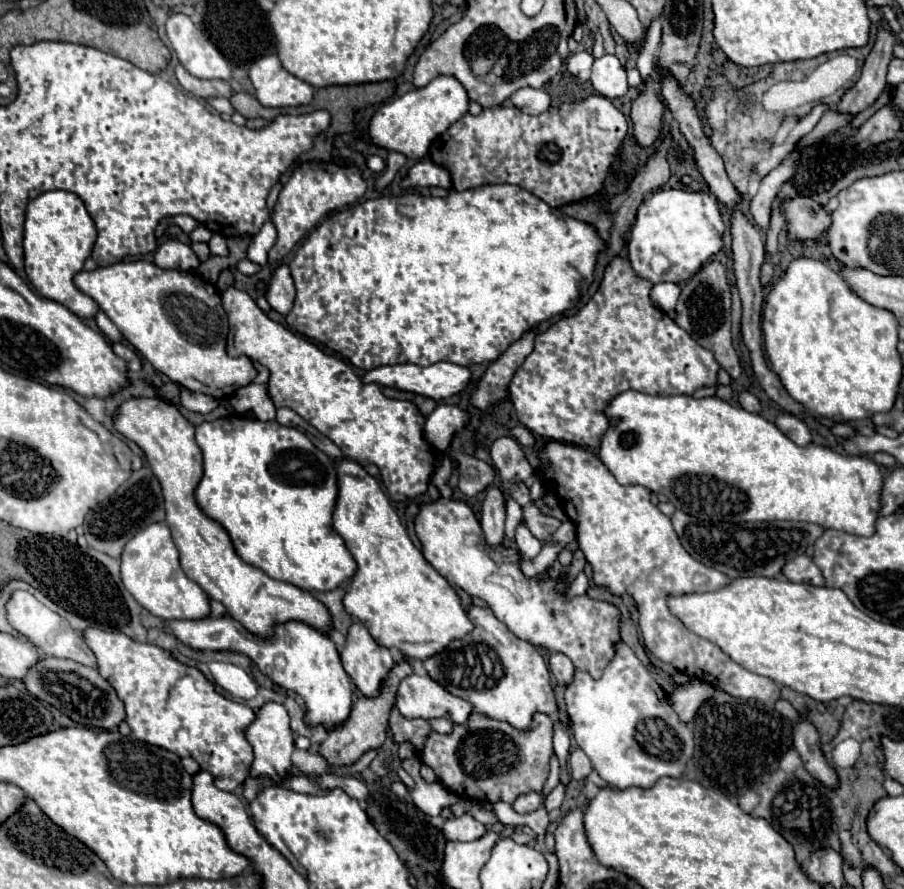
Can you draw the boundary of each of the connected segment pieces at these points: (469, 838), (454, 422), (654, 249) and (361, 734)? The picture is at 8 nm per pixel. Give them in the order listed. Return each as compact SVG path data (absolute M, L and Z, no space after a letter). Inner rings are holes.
M465 812L459 818L449 818L443 826L443 834L447 840L463 840L463 842L473 842L479 840L487 832L485 824L473 818L471 812Z
M441 404L425 420L425 438L437 450L447 450L451 436L465 426L467 414L457 406Z
M661 188L651 192L637 210L627 240L629 262L637 276L647 278L653 284L683 284L721 250L723 232L725 224L717 200L711 194ZM657 256L665 256L665 266L655 266Z
M407 660L395 662L395 670L391 670L391 678L387 678L387 690L383 690L383 694L379 694L379 698L359 696L355 700L349 718L343 724L333 726L327 734L327 738L321 742L319 752L329 760L329 764L335 764L335 766L353 764L357 758L361 758L363 752L367 752L371 748L379 748L385 742L389 712L391 712L391 706L393 706L393 696L395 696L397 684L401 682L401 676L409 676L409 674L413 674L413 668Z

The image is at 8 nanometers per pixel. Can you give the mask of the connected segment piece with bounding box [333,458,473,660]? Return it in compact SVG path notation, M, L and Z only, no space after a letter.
M343 458L341 462L335 462L337 466L337 488L339 496L333 510L333 526L339 532L339 536L345 540L351 556L357 562L357 570L353 578L349 580L349 588L343 596L345 610L359 622L367 626L371 636L387 648L401 650L409 660L425 660L437 652L441 652L453 638L461 638L467 632L473 630L473 624L469 622L455 590L449 586L449 582L423 558L421 550L417 550L407 534L407 530L401 526L399 516L395 514L391 502L383 494L381 486L373 476L369 476L363 466L357 462Z

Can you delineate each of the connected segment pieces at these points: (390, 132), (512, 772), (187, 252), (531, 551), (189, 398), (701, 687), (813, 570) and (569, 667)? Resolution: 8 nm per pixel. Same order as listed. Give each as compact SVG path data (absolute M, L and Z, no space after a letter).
M437 76L425 88L411 90L387 104L383 104L369 122L369 136L373 144L395 150L407 158L421 160L425 158L431 142L443 134L453 122L457 122L469 106L469 96L465 88L451 76Z
M473 712L465 724L453 724L453 732L451 734L439 734L439 732L431 732L421 748L421 762L431 766L437 774L437 780L441 784L445 784L447 788L451 788L459 798L465 800L479 800L479 802L507 802L513 804L515 798L523 792L531 792L531 790L541 790L547 774L549 774L549 756L553 752L553 744L551 744L551 736L553 736L553 720L547 714L535 714L533 722L527 730L517 730L507 722L499 722L499 720L487 720L483 722L481 714Z
M169 238L163 240L155 252L155 264L159 268L171 268L171 270L183 270L183 272L195 272L199 268L199 258L191 250L189 244Z
M523 524L517 526L515 544L517 544L517 550L519 550L519 554L521 554L521 558L523 558L525 562L533 560L533 558L541 552L541 542L539 542L539 540L529 532L529 528L523 526Z
M179 386L179 390L181 390L181 404L183 404L187 410L207 414L207 412L211 412L213 408L217 408L217 404L219 404L215 398L205 396L205 394L191 392L191 390L183 388L183 386Z
M691 680L687 686L677 688L669 700L673 710L677 712L681 722L687 722L691 726L691 722L695 720L695 714L699 712L699 706L703 706L703 702L707 702L707 698L711 698L711 694L715 694L715 688L707 682L701 680Z
M799 556L791 562L787 562L781 572L791 582L807 582L813 586L823 586L823 582L825 582L821 576L821 570L815 566L815 562L809 556Z
M551 652L551 658L549 658L549 670L551 670L551 674L555 676L555 680L557 680L559 684L567 686L567 684L573 680L575 666L573 666L573 662L571 662L565 654Z

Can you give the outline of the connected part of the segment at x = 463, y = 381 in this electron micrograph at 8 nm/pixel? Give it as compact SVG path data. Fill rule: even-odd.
M437 362L431 366L417 366L417 364L395 364L395 366L379 366L363 374L363 382L375 382L379 386L391 386L399 390L407 390L413 394L421 394L433 400L445 400L457 392L461 392L469 384L471 372L465 366L453 362Z

